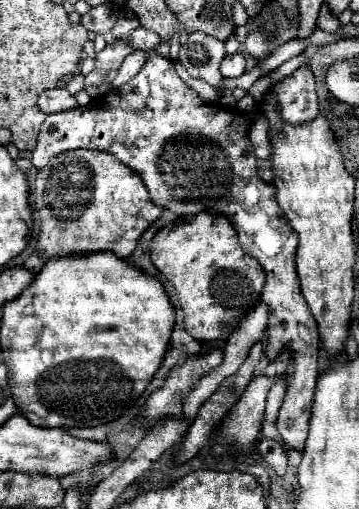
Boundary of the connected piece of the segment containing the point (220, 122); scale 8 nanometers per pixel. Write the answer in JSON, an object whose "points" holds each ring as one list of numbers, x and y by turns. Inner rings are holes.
{"points":[[149,55,149,61,143,65,143,69,123,87,117,87,109,91,105,97,99,97,91,101,85,107,77,107,65,113,53,113,47,115,45,123,41,125,37,147,33,151,33,167,41,169,49,163,53,155,59,155,69,149,99,149,113,153,121,163,131,167,133,171,141,173,149,195,155,205,167,207,177,215,193,215,199,211,215,211,223,213,231,219,239,233,241,249,255,257,259,265,263,267,267,281,263,289,263,301,269,305,269,327,267,327,267,355,273,359,283,345,289,345,289,349,295,353,295,375,289,383,289,389,285,393,283,405,277,415,277,429,291,449,303,449,309,429,309,407,313,401,313,387,319,371,319,331,317,321,309,313,309,305,305,303,305,297,301,295,299,277,295,271,295,249,297,249,297,233,287,225,287,219,275,199,275,187,267,185,259,179,257,167,255,167,255,153,249,141,249,127,253,117,247,113,241,113,237,109,229,109,215,103,205,103,197,91,193,91,173,69,173,63,161,55]]}

